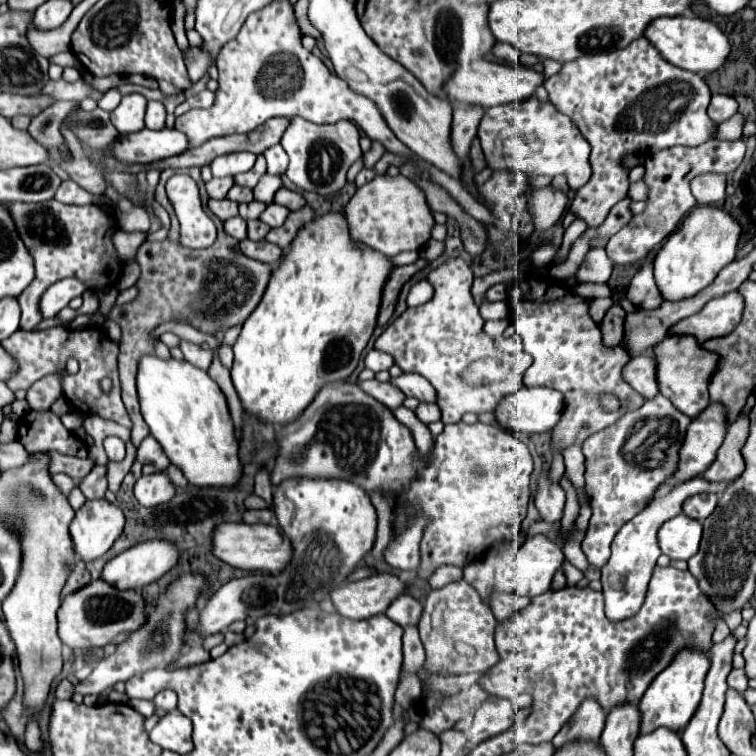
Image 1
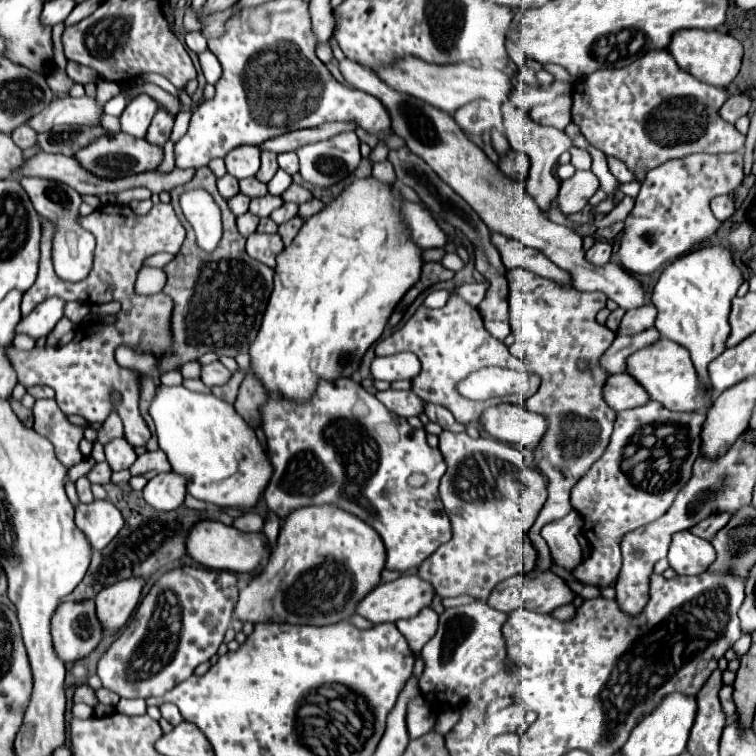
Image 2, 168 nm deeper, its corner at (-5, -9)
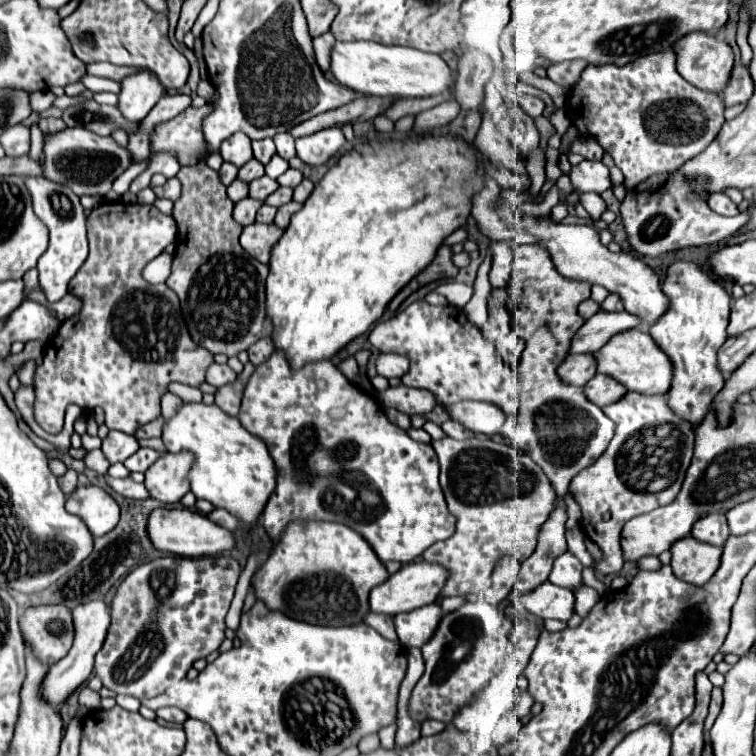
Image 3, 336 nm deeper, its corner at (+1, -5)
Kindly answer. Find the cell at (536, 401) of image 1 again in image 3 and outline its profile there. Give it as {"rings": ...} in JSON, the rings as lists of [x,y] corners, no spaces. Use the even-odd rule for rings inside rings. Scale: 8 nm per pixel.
{"rings":[[[458,401],[456,405],[448,407],[448,413],[454,421],[470,429],[472,433],[484,435],[498,435],[506,425],[508,417],[496,409],[496,405],[488,405],[484,401]]]}

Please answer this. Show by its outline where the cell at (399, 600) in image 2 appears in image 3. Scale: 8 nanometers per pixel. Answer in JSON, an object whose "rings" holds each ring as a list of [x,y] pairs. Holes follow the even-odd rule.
{"rings":[[[424,559],[420,561],[412,561],[408,565],[404,565],[398,573],[390,575],[388,581],[384,581],[382,585],[374,587],[370,593],[370,607],[376,613],[388,613],[388,615],[398,615],[398,613],[406,613],[424,605],[430,605],[438,599],[444,583],[448,581],[450,573],[444,565],[438,563],[428,563]]]}

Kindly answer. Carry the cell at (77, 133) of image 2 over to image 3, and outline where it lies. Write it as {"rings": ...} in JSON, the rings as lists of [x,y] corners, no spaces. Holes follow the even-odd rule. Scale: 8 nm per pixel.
{"rings":[[[44,117],[44,119],[40,119],[38,125],[40,125],[40,129],[42,129],[44,133],[56,133],[56,131],[60,131],[60,129],[66,129],[64,121],[58,119],[58,117]]]}

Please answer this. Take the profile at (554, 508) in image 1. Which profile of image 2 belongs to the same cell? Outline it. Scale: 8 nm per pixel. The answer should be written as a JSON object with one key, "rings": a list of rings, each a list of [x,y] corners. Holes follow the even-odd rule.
{"rings":[[[570,511],[566,517],[556,519],[542,527],[540,535],[546,539],[552,559],[564,569],[572,571],[574,565],[582,561],[582,547],[576,539],[576,533],[582,529],[582,517],[576,511]]]}

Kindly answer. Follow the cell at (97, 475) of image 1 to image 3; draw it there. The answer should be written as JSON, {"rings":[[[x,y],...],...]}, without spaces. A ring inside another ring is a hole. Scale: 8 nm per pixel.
{"rings":[[[68,469],[62,477],[58,477],[58,485],[66,495],[70,495],[78,485],[78,473],[74,469]]]}

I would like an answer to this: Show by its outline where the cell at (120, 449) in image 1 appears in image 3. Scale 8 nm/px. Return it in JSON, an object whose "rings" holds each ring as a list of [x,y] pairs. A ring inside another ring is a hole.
{"rings":[[[110,431],[108,437],[102,441],[102,451],[110,463],[122,463],[138,449],[140,449],[138,439],[134,435],[120,433],[120,431]]]}

